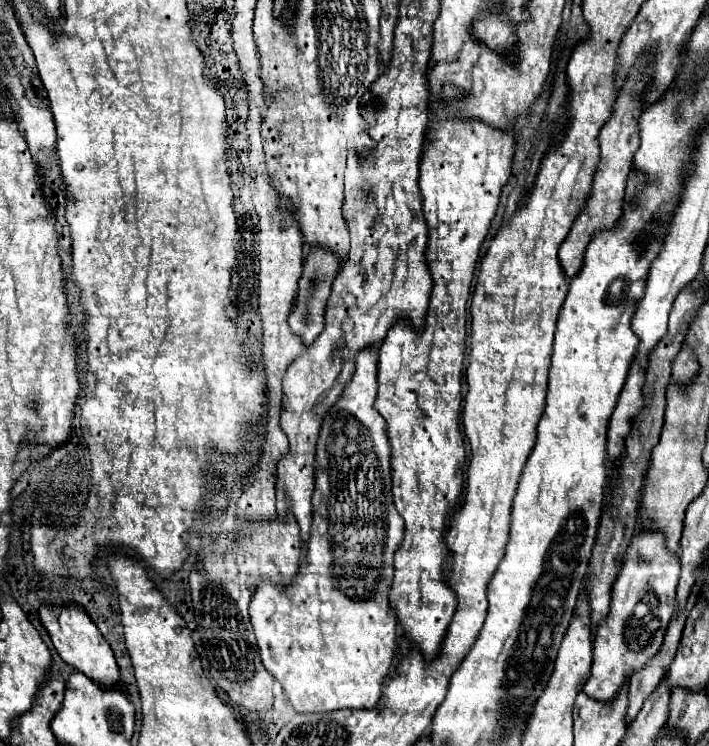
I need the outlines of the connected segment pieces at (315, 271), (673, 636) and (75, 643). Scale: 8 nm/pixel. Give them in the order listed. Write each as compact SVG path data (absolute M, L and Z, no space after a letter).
M319 245L309 247L305 261L303 261L303 275L299 279L299 293L293 301L293 307L291 307L291 313L287 319L293 333L303 339L303 345L311 345L323 331L327 299L331 295L331 285L333 285L333 279L339 275L339 269L341 269L341 259L335 257L333 251L319 247Z
M679 613L679 617L671 619L671 625L667 629L667 637L663 641L663 649L659 651L659 657L655 657L655 661L651 661L651 665L647 665L647 669L643 669L643 673L639 673L639 677L631 677L629 707L627 707L627 717L625 717L627 725L631 725L631 721L637 717L637 713L643 707L643 701L657 689L659 681L663 679L669 665L673 663L681 635L683 635L685 619L687 619L687 613Z
M41 605L39 619L45 625L45 629L49 631L57 653L61 655L61 659L67 665L71 665L75 671L87 675L101 687L119 687L121 675L119 675L119 667L115 663L113 651L111 651L109 643L103 639L103 635L99 633L99 629L95 627L95 623L89 619L89 615L81 607L71 605L71 607L53 609L53 607Z

